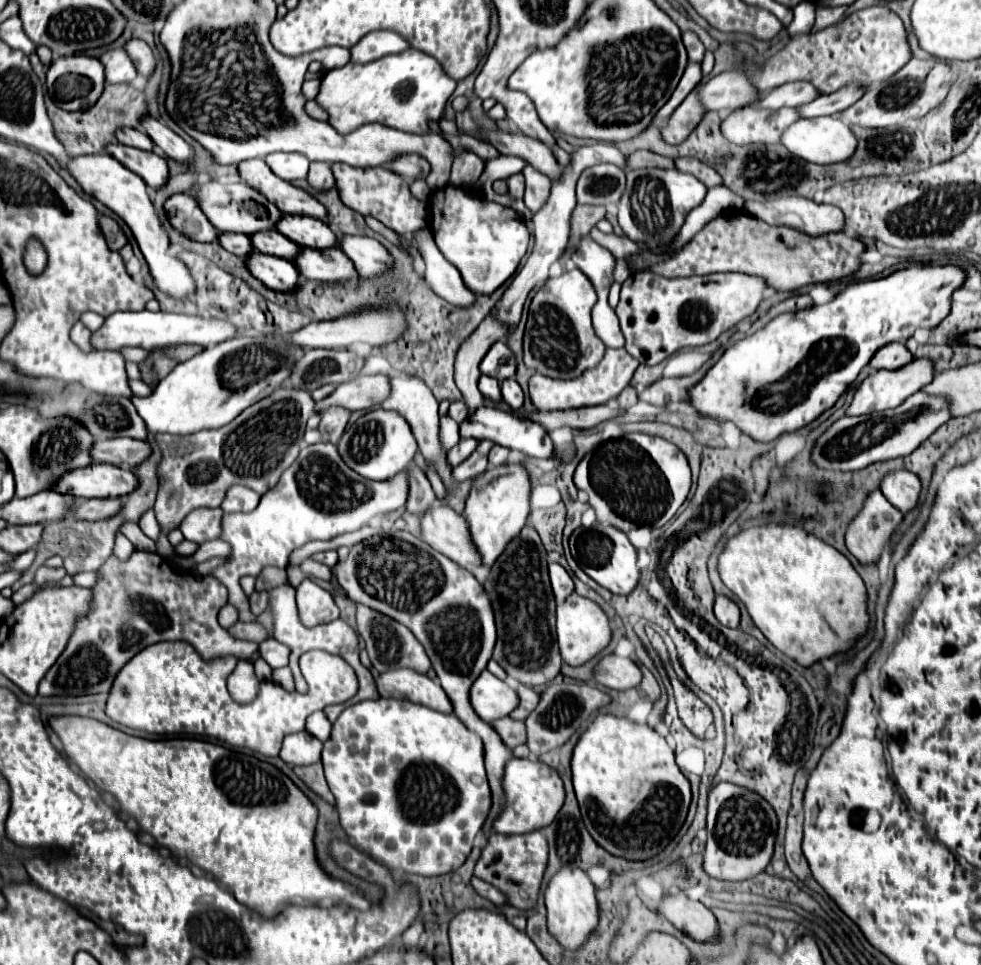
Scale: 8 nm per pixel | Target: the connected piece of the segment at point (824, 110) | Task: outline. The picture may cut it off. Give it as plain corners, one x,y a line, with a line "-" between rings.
850,85
850,87
844,87
844,89
840,89
836,93
830,93
830,95
818,95
818,99
814,99
806,105
800,105
798,111
800,111
802,119
834,115
834,113
844,111
852,103
856,103
862,95
864,95
864,89

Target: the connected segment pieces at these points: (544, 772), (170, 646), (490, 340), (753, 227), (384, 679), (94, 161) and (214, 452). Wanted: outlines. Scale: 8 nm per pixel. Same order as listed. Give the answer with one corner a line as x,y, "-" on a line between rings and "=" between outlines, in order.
512,757
504,767
502,801
502,811
492,821
492,829
498,833
528,833
552,823
564,803
564,785
546,763
=
164,641
146,647
116,677
112,685
106,715
132,729
158,733
158,735
206,735
216,737
234,747
248,747
252,751
276,757
282,737
290,731
304,731
304,721
310,713
324,709
330,703
344,703
358,691
354,669
324,651
310,651
302,655
300,669
306,677
308,691
286,691
278,683
262,681
258,697
250,703
236,703
228,689
226,679
236,667
236,657
216,657
204,661
192,645
184,641
=
492,315
480,327
460,345
460,351
456,355
456,385
462,391
464,403
468,407
468,417
476,413
478,407
484,407
484,397
478,391
478,379
480,379
480,361
488,353
488,349
504,339
504,331
492,323
=
734,211
706,223
680,251
672,253
672,257
666,261
654,263
646,271
668,279
734,271
762,277
768,287
776,291
796,291
802,285
824,283
852,275
860,265
862,251
864,245
842,231
812,237
790,227
772,227
752,215
=
388,669
376,677
376,689
380,697
408,699
414,703
422,703
440,713
452,713
452,705
448,695
444,693
440,683
434,683
430,677
408,669
=
108,153
72,157
70,171
72,171
72,177
82,185
82,189
86,193
94,195
100,203
104,203
108,209
112,209
132,229
132,233
138,241
138,247
150,267
154,281
156,281
156,287
162,293
166,293
168,297
178,299
178,301
186,301
186,299
194,297
196,289
198,289
196,281
194,281
190,269
186,267
186,263
168,251
168,247
170,247
168,233
156,215
156,209
150,201
147,193
148,187
143,179
140,179
136,173
126,173
126,167
122,167
120,162
=
280,387
220,429
198,431
196,435
184,437
158,435
156,441
162,451
162,461
160,491
154,511
158,523
164,525
164,535
156,541
156,551
164,559
174,557
176,553
166,539
168,531
176,529
178,523
198,507
220,507
232,485
250,487
258,495
272,489
300,453
300,439
312,415
312,407
314,401
310,393

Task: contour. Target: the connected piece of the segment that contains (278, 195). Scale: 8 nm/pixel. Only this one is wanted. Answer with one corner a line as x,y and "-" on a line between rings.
262,159
242,161
238,163
238,171
248,185
262,191
266,199
272,199
280,207
280,211
284,211
284,215
308,215
316,219
328,217
326,207
318,203
318,199
314,199
304,189
274,175

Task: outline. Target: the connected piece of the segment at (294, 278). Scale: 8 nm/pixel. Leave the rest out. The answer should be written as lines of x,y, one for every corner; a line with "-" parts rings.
252,255
246,259
250,273
274,291
296,291
300,287
300,271
286,259
272,259
272,255

